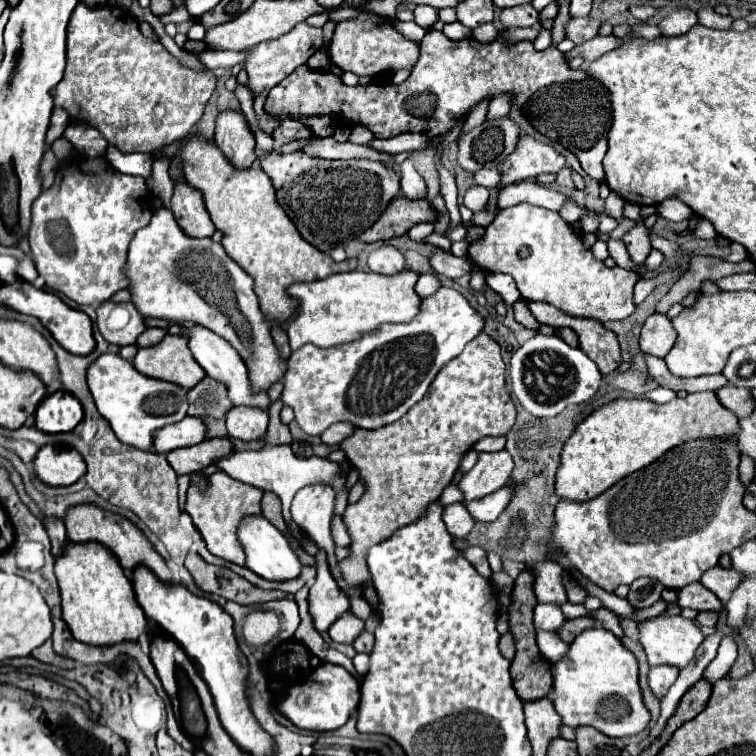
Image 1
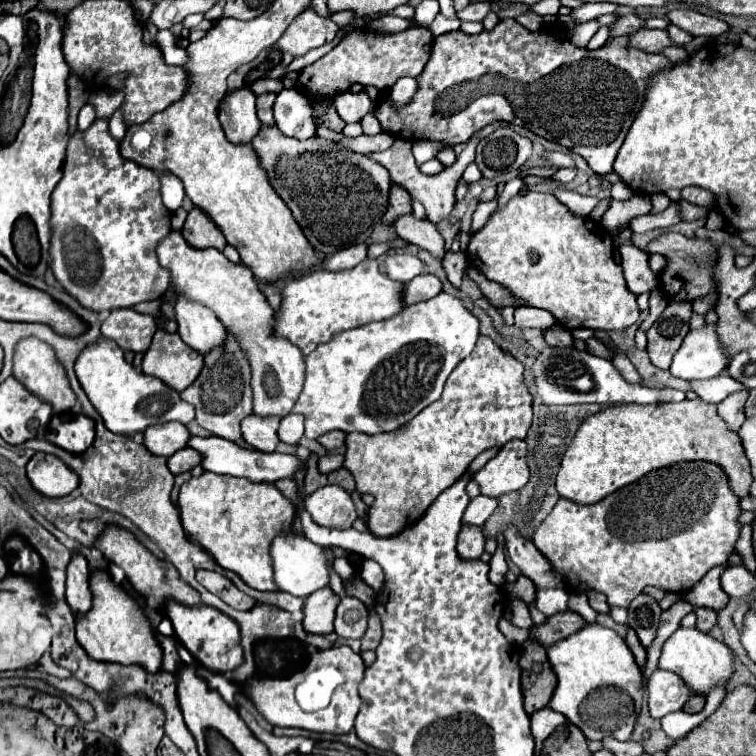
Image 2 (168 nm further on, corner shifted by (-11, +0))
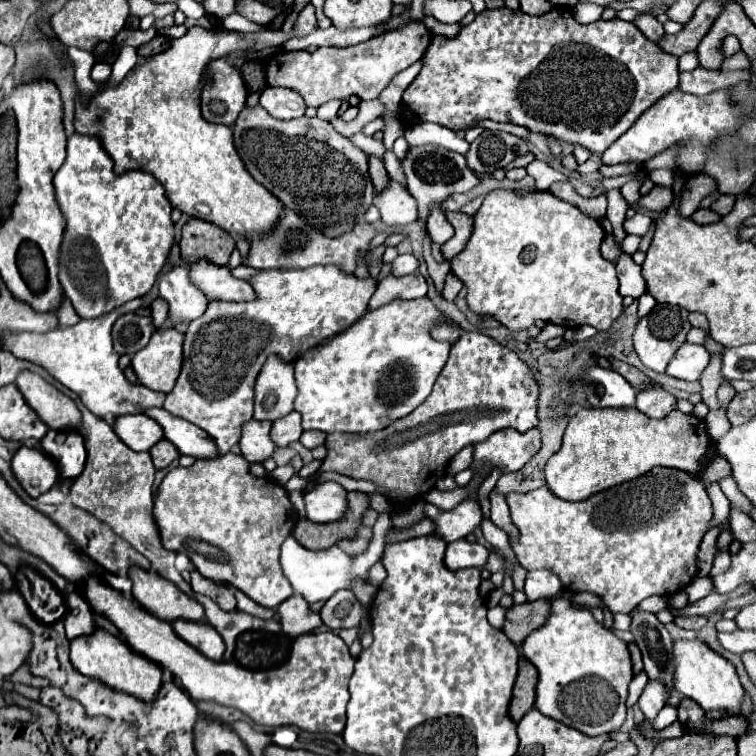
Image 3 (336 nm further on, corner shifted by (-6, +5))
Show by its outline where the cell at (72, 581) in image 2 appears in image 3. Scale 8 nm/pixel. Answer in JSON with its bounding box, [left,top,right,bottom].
[64,587,96,641]

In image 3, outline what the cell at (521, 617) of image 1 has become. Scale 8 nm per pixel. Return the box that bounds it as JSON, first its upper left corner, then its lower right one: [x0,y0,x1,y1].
[510,659,538,721]

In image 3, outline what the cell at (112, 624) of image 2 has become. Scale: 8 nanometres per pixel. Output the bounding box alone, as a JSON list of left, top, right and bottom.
[70,629,162,703]

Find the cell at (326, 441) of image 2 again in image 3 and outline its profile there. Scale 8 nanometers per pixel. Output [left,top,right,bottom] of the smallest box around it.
[300,431,326,449]

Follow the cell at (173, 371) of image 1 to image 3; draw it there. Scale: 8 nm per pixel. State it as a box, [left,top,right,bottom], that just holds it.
[132,327,184,393]

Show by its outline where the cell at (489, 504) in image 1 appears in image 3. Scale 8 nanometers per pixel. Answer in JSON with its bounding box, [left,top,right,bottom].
[426,499,482,543]

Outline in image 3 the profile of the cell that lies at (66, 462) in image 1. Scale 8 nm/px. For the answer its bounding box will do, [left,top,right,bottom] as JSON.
[12,445,58,497]

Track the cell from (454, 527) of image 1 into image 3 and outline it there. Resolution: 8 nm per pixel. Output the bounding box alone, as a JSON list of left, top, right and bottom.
[444,539,490,571]

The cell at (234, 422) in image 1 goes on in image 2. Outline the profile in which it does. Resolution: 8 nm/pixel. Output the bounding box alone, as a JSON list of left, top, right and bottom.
[241,414,281,452]

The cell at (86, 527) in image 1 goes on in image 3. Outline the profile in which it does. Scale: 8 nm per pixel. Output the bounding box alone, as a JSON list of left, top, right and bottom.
[130,567,206,623]

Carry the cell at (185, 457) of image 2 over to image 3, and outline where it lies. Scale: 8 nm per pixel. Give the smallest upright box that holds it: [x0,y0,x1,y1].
[150,439,178,469]

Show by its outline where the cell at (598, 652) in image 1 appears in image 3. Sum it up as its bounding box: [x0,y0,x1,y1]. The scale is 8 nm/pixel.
[520,593,634,735]

